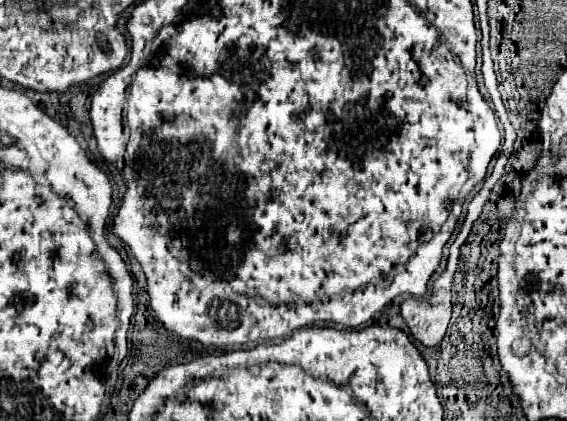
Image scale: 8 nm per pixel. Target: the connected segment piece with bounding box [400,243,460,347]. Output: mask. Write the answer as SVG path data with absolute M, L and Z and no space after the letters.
M456 243L450 245L450 257L446 271L436 279L434 289L428 297L408 297L400 305L400 313L404 321L408 323L410 333L424 345L440 345L450 313L452 313L452 293L450 285L454 279L454 273L458 269L458 257L456 255Z

